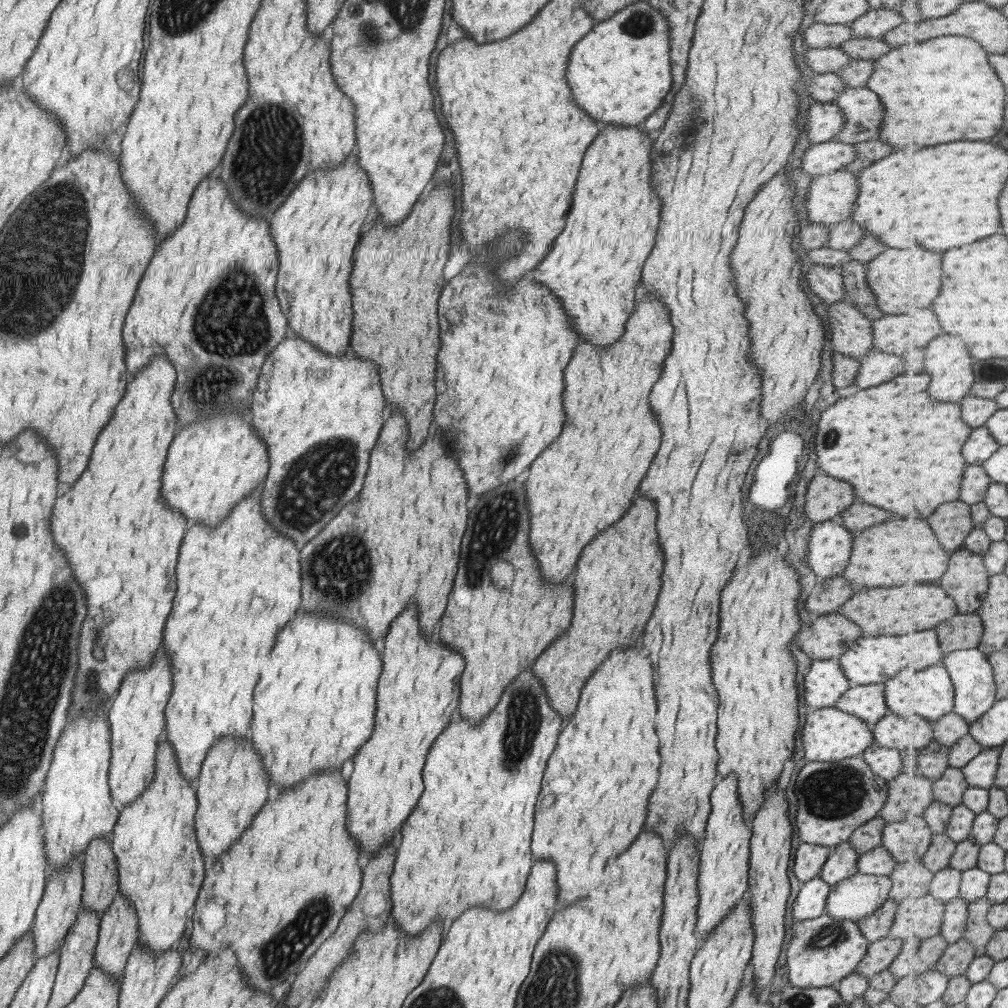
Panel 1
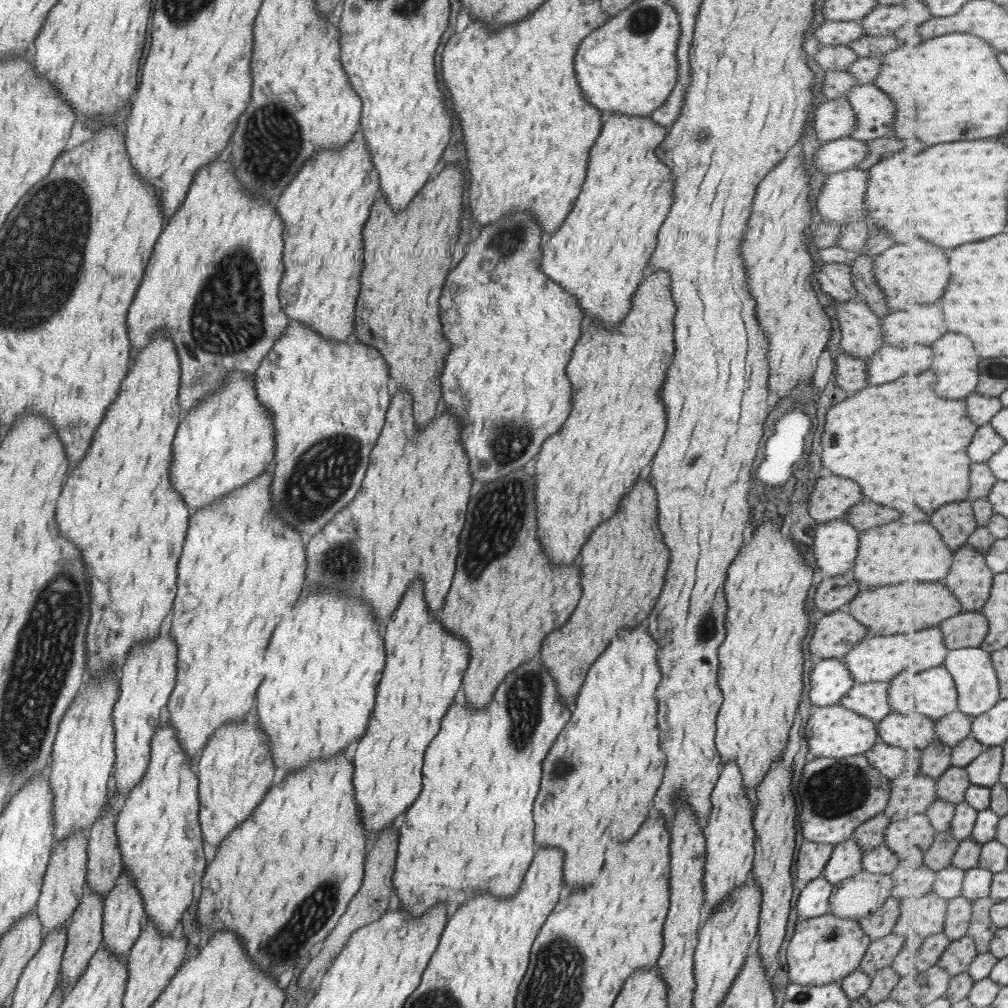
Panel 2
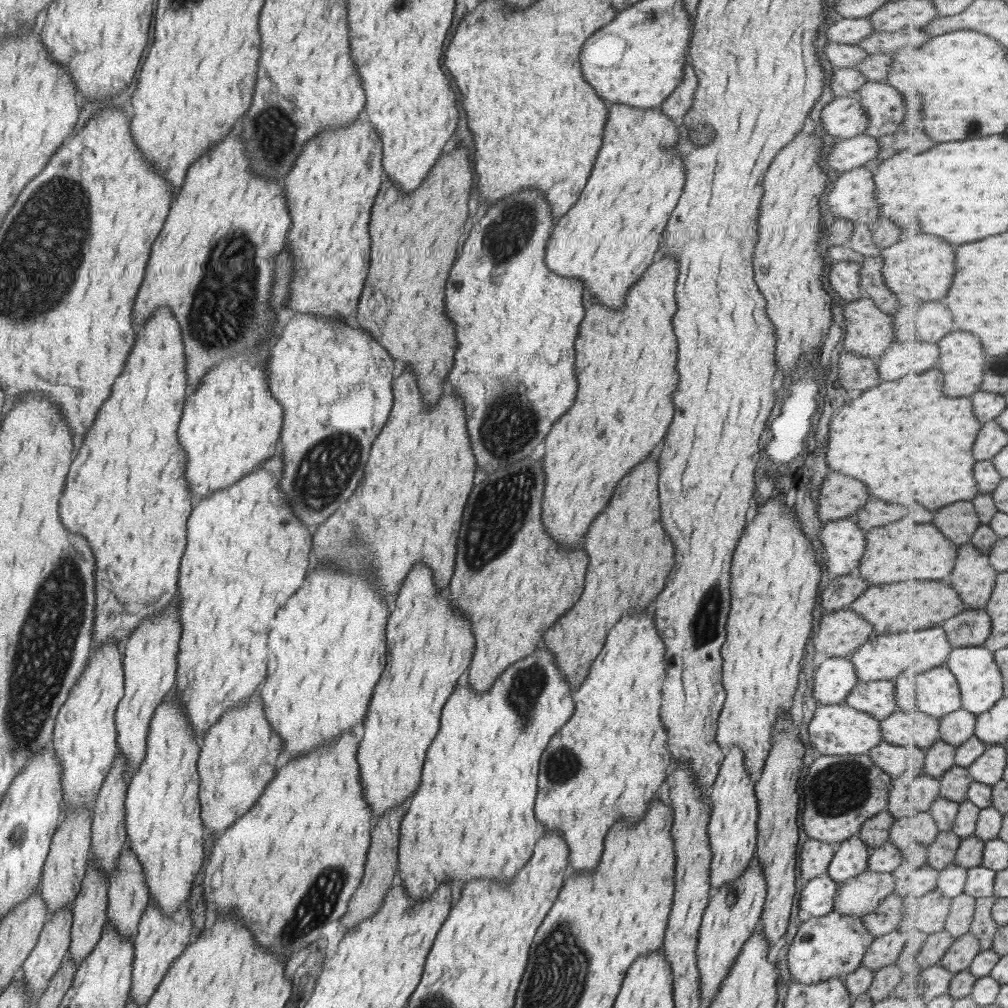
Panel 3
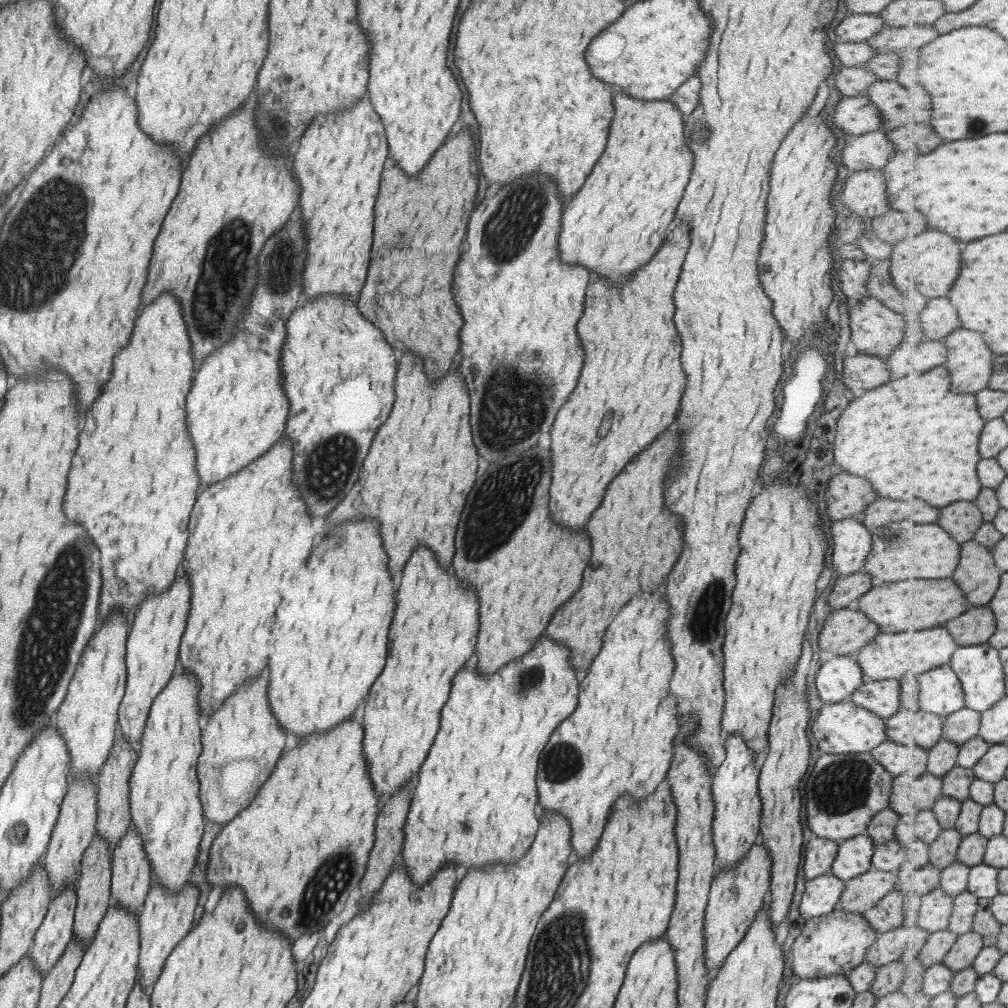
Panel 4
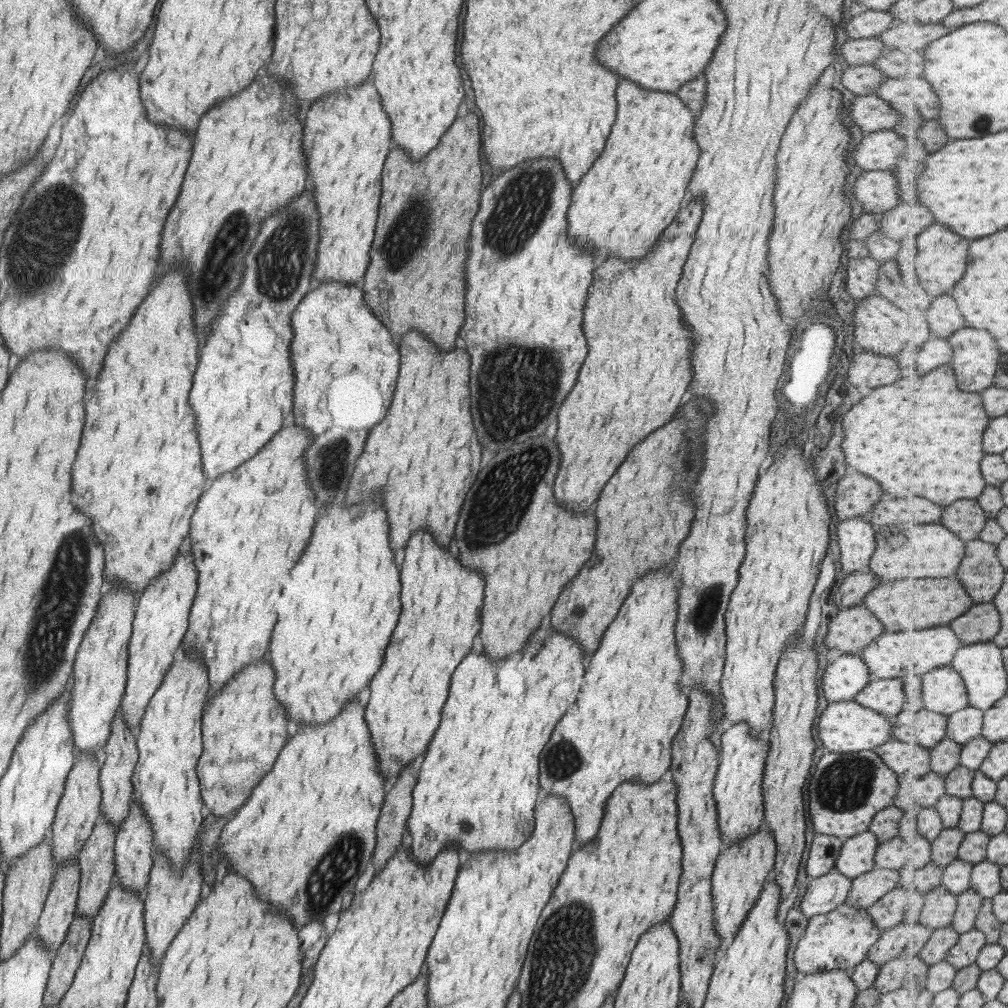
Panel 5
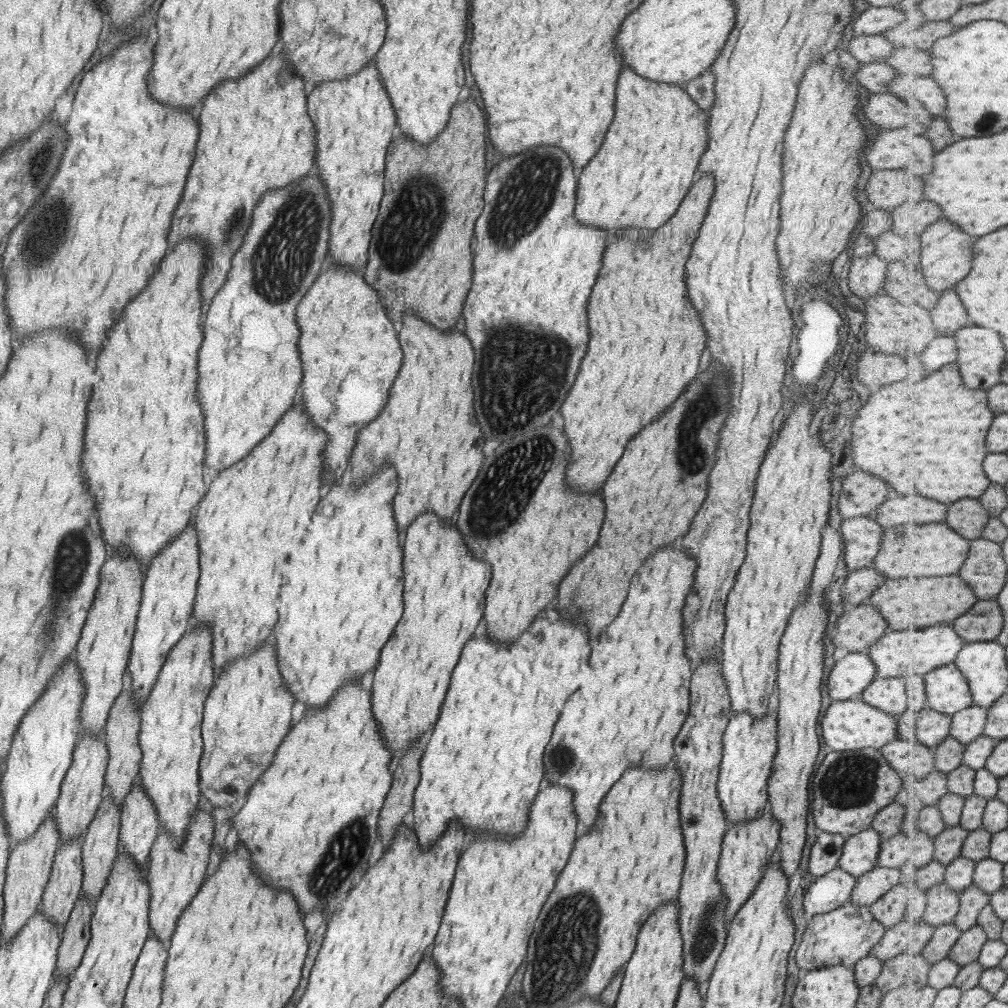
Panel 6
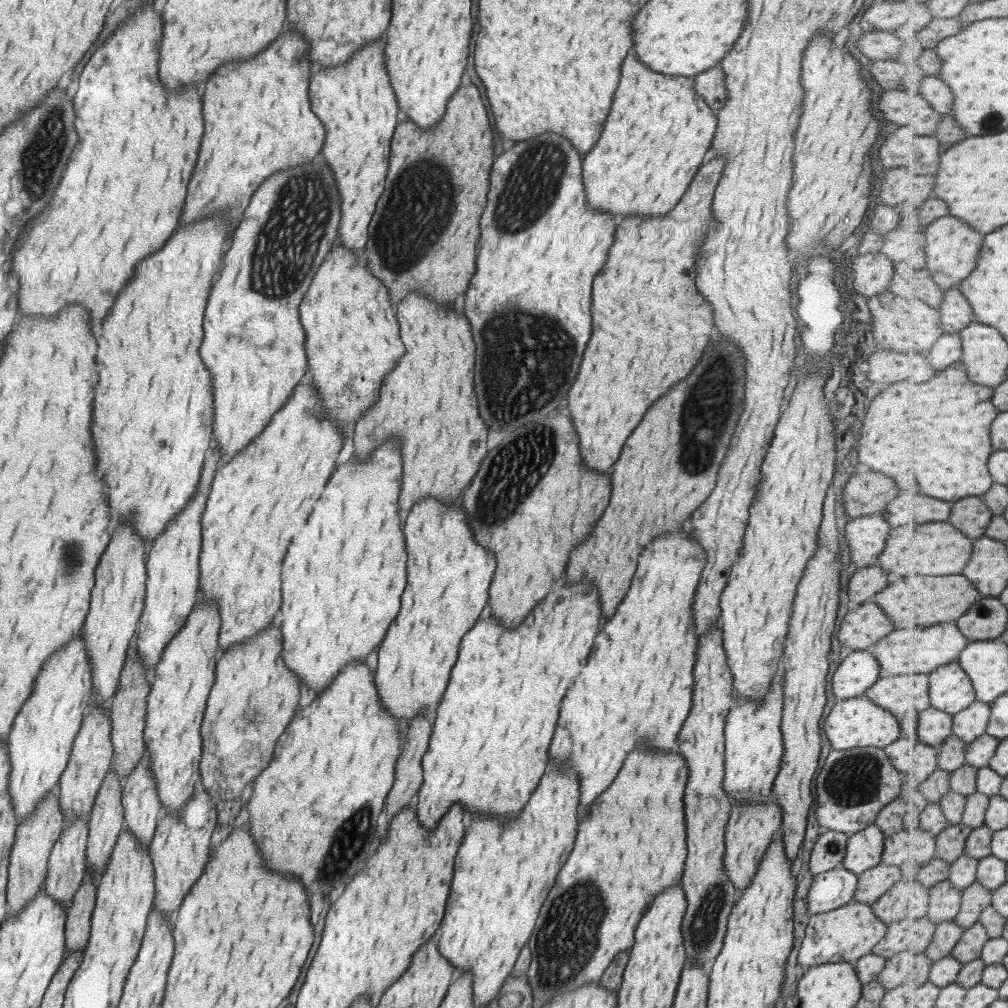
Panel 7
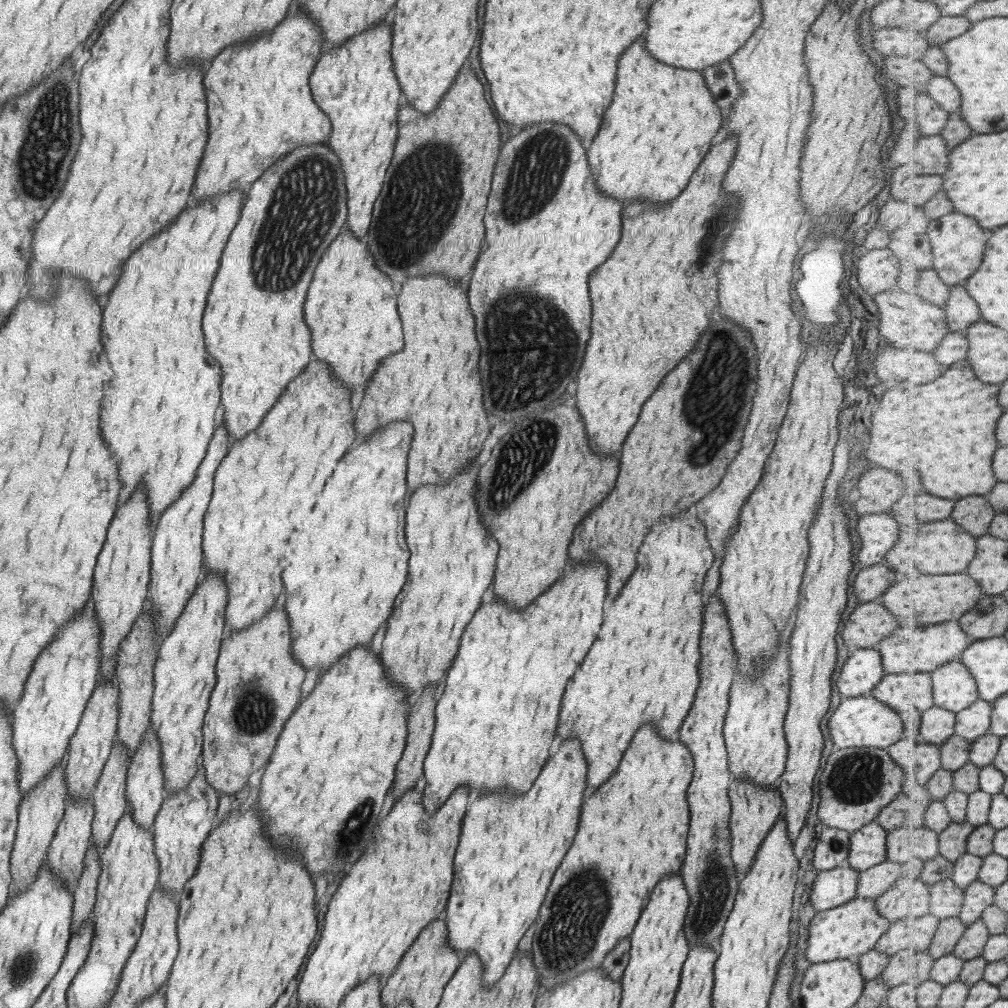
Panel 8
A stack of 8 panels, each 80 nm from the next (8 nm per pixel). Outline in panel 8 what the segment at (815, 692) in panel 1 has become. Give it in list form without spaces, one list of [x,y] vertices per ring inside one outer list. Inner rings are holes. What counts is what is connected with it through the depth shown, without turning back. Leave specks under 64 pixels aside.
[[[875,648],[854,649],[837,672],[835,686],[843,699],[869,694],[884,674]]]

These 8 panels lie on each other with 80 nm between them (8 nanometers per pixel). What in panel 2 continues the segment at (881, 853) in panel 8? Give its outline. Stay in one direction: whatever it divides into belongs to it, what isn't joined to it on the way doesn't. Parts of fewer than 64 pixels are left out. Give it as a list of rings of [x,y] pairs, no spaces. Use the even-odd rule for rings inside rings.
[[[852,838],[833,846],[830,858],[822,870],[823,878],[832,886],[857,875],[862,870],[861,858],[863,852]]]

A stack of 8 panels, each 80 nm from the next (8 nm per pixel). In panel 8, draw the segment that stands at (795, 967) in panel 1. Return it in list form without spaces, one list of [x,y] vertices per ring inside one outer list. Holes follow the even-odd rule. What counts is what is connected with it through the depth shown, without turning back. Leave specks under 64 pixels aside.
[[[853,897],[851,900],[823,911],[816,911],[808,924],[807,948],[803,956],[810,963],[828,962],[836,959],[857,959],[874,949],[877,940],[882,940],[889,921],[875,908],[873,899]]]

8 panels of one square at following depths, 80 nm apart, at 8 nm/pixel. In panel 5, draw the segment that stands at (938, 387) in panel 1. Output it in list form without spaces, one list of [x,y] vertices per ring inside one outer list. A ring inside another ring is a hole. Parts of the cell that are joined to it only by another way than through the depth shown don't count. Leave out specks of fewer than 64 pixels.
[[[965,328],[953,334],[951,342],[955,348],[953,370],[961,390],[982,392],[995,385],[1003,351],[991,332]]]

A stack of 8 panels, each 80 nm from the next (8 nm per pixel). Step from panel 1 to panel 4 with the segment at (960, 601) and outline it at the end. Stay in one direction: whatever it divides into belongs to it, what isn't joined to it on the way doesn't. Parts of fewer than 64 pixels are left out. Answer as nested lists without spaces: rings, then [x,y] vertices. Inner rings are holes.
[[[973,538],[962,543],[962,560],[961,574],[957,572],[953,578],[975,606],[989,605],[1002,585],[1004,573],[997,566],[994,551]]]

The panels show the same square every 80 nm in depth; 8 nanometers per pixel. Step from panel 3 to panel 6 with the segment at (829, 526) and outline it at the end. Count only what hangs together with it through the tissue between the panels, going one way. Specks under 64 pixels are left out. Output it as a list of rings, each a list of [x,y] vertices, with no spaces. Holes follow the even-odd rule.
[[[865,516],[853,517],[840,522],[843,543],[843,560],[847,570],[865,568],[871,564],[879,550],[881,526]]]

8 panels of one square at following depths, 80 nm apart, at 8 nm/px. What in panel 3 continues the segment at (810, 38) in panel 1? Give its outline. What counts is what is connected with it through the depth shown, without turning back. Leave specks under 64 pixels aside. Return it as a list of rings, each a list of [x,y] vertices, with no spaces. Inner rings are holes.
[[[868,17],[837,18],[825,28],[824,33],[828,42],[853,45],[859,40],[868,41],[874,36]]]

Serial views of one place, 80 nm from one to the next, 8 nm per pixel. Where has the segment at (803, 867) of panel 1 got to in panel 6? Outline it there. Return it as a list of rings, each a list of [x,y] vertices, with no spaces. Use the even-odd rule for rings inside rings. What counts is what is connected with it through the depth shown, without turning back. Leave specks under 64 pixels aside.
[[[815,831],[815,842],[807,858],[807,872],[817,878],[833,870],[842,854],[844,839],[840,834]]]

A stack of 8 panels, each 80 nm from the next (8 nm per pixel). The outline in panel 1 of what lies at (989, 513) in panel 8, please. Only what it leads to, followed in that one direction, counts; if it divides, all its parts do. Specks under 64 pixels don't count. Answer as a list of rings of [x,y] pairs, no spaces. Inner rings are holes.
[[[961,499],[941,506],[929,518],[929,522],[937,538],[950,552],[964,548],[969,533],[976,528],[972,517],[972,505]]]

